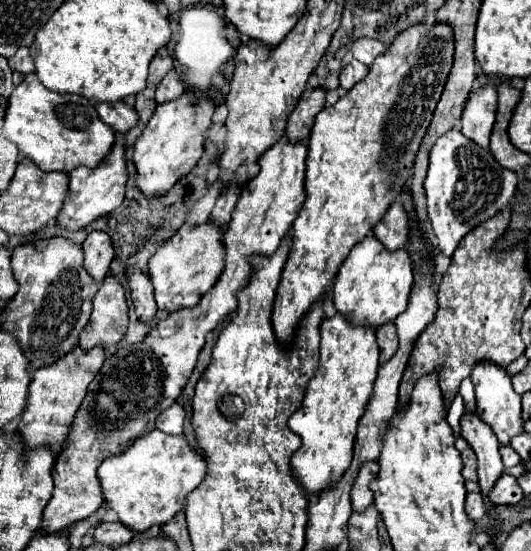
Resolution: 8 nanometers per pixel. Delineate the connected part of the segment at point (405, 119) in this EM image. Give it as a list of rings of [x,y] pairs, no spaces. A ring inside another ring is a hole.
[[[435,23],[433,27],[413,25],[397,35],[397,41],[389,45],[385,55],[379,55],[369,67],[369,75],[349,89],[333,107],[325,107],[311,129],[307,143],[307,199],[291,227],[291,251],[277,287],[273,325],[275,335],[283,345],[289,345],[295,337],[299,319],[307,309],[333,285],[341,263],[357,241],[367,237],[381,221],[389,205],[401,197],[403,187],[411,179],[413,159],[421,145],[421,139],[431,123],[435,105],[443,93],[445,79],[453,67],[453,29],[447,23]]]

